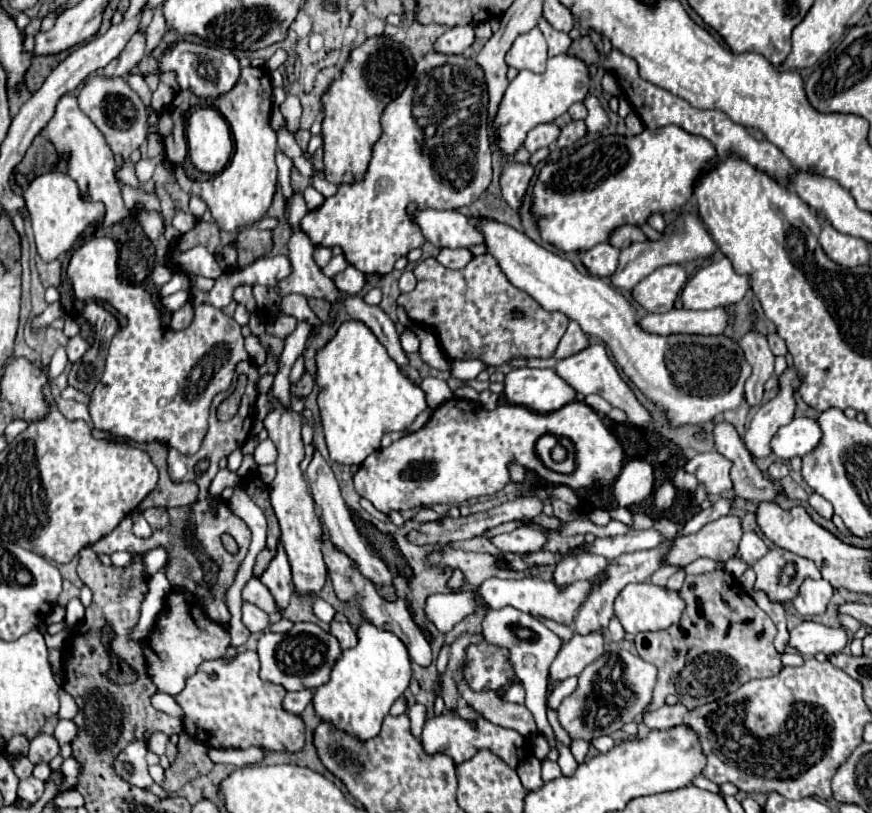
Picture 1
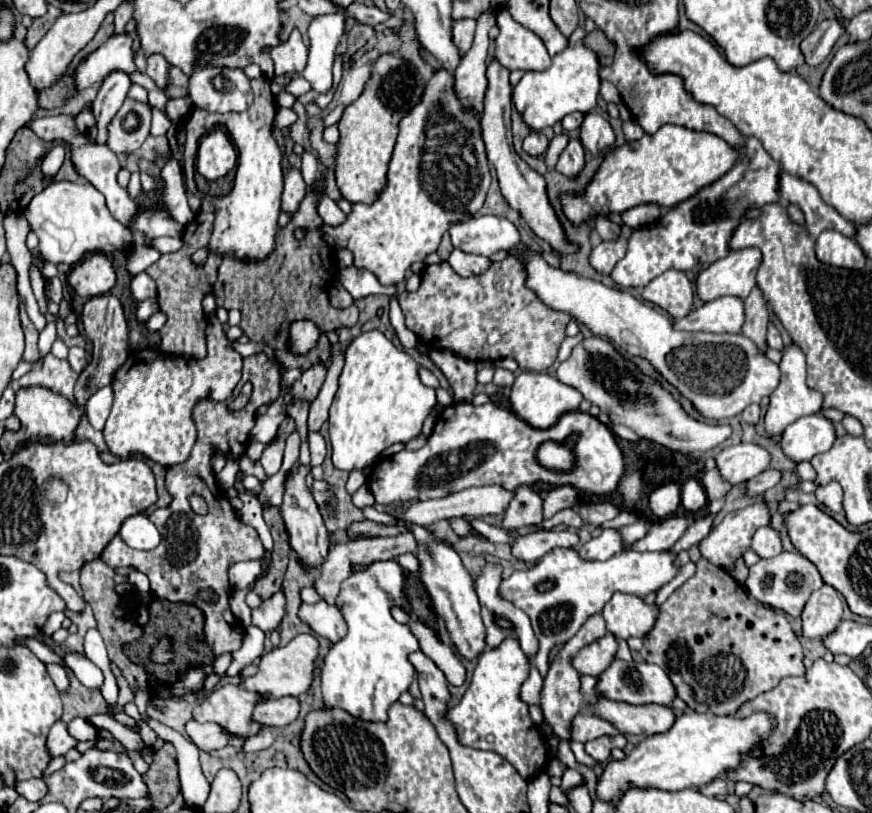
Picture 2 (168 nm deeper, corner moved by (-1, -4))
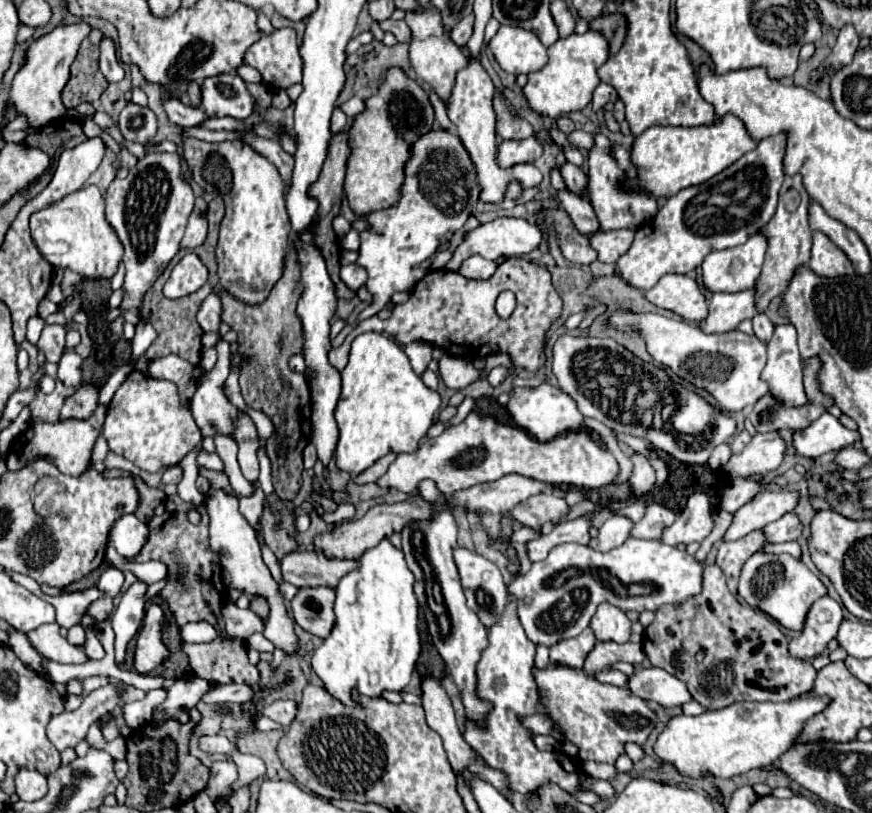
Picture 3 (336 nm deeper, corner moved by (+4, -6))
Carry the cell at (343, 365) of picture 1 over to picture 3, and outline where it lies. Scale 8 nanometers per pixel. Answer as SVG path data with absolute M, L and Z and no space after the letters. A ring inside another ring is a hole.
M363 333L355 337L349 353L349 363L341 371L343 377L343 391L335 411L335 419L339 425L339 445L335 451L335 463L341 471L351 475L359 475L369 469L377 459L389 453L415 453L419 449L421 437L433 425L435 413L439 411L441 397L437 391L429 389L421 377L411 369L411 363L405 351L389 337L381 333Z

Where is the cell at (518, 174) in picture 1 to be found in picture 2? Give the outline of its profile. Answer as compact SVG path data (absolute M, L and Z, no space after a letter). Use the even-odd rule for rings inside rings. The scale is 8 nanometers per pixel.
M492 59L488 63L488 69L486 69L488 89L486 89L484 113L482 113L482 119L480 119L488 161L494 165L494 169L498 173L498 183L500 183L500 191L502 191L504 199L508 201L508 205L512 209L516 209L522 215L522 219L528 223L528 227L540 239L550 243L550 247L554 251L572 253L572 251L576 251L576 247L566 243L566 237L564 237L564 231L560 227L560 221L558 221L554 209L548 203L544 177L538 171L534 171L532 167L528 167L528 163L512 147L512 119L510 119L510 113L512 113L512 101L510 101L512 85L508 81L508 75L510 75L510 71L506 67L502 67L496 59Z

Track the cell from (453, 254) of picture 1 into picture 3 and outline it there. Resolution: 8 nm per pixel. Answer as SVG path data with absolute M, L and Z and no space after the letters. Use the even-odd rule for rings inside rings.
M473 255L467 261L463 261L459 273L467 279L489 279L495 269L497 269L495 261L483 259L481 255Z

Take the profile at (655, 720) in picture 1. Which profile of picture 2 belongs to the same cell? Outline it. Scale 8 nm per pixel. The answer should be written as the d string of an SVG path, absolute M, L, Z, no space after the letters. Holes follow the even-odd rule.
M600 697L590 709L618 727L620 733L632 735L666 733L676 721L674 711L664 705L628 705Z

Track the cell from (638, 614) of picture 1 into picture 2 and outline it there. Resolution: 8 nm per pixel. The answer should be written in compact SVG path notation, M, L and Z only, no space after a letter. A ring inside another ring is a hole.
M614 593L614 597L604 605L602 615L606 619L608 631L616 637L644 637L658 619L658 605L648 605L642 597Z

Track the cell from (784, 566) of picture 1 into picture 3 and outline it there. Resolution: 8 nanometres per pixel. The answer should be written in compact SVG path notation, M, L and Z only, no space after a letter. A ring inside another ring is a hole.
M759 551L759 553L751 555L743 565L741 579L739 579L739 595L751 607L765 611L769 617L773 617L785 629L801 631L801 627L805 625L805 615L809 613L809 607L819 597L827 595L827 587L799 559L795 559L787 553L769 555L769 553Z

